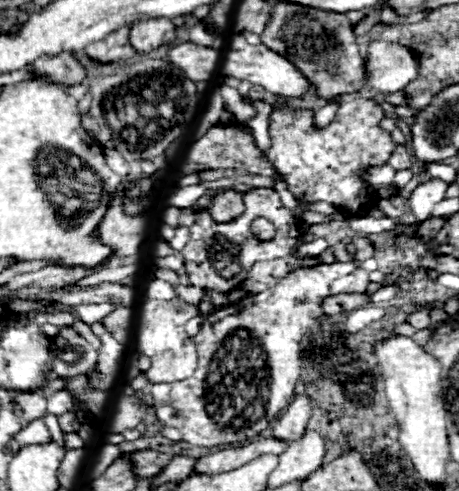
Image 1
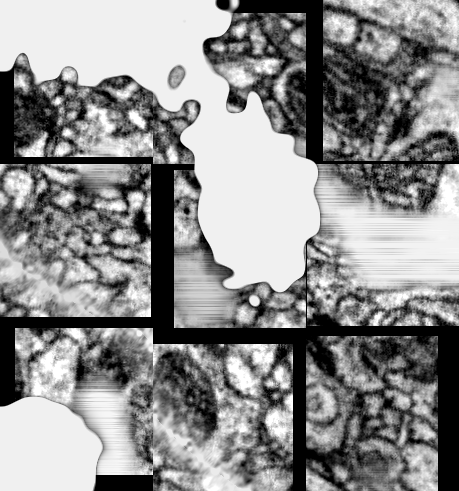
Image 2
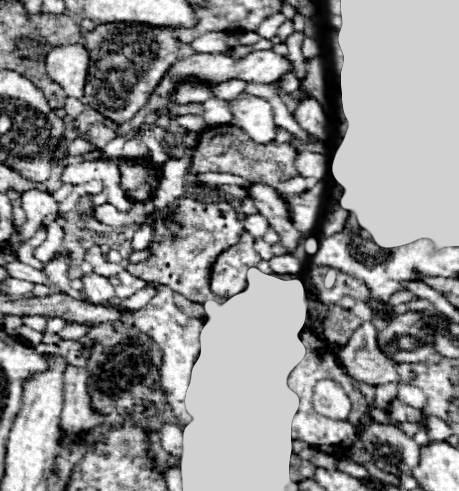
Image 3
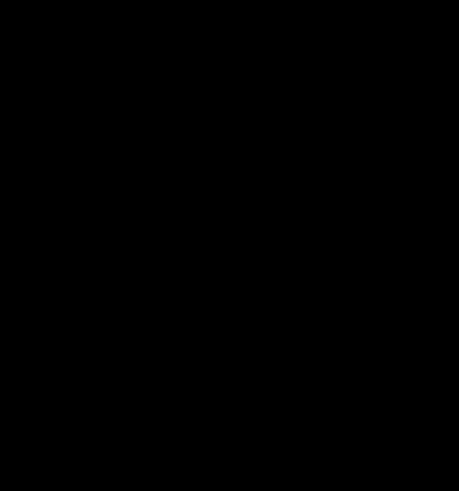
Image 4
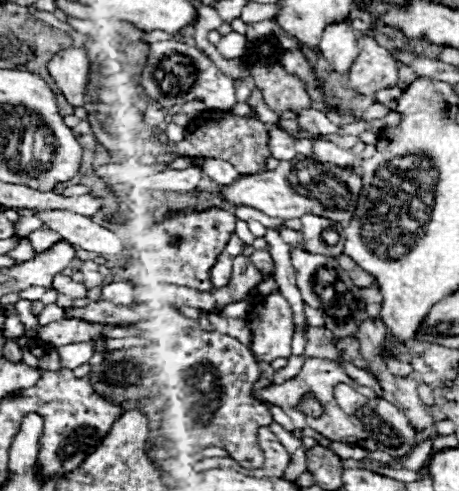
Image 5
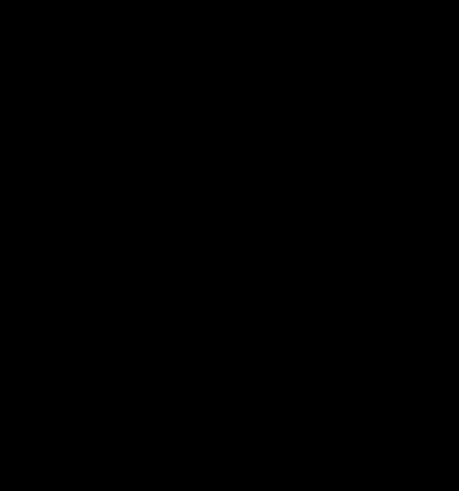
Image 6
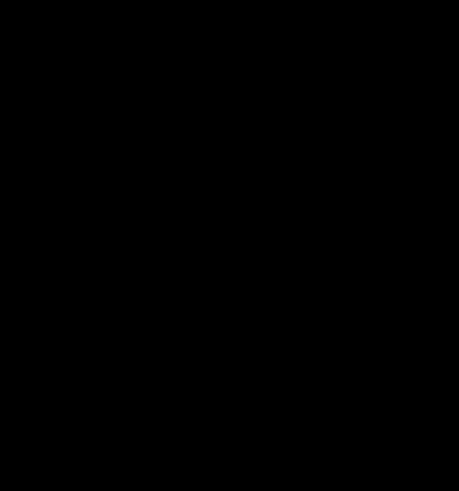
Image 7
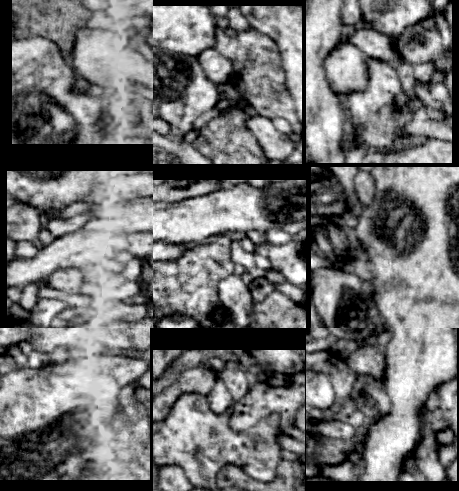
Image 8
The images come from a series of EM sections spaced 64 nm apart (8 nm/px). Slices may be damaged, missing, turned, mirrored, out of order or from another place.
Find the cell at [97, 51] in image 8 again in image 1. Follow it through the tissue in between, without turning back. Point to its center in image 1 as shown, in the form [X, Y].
[390, 66]

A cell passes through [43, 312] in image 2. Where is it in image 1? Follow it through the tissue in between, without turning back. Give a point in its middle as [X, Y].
[419, 320]

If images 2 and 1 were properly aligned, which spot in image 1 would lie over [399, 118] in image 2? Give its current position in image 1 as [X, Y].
[94, 134]

